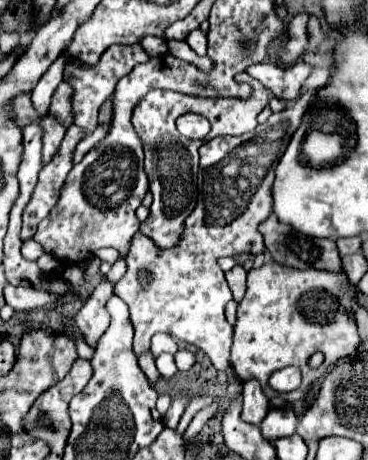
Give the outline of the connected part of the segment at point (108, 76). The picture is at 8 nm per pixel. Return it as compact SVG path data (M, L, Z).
M110 45L104 55L100 57L100 63L94 67L80 67L76 63L66 63L66 73L64 73L64 81L68 81L74 87L74 123L84 129L88 135L98 127L98 109L100 105L114 93L116 83L120 81L120 77L128 75L128 71L132 71L132 67L136 63L146 63L150 57L148 53L142 49L142 45Z

